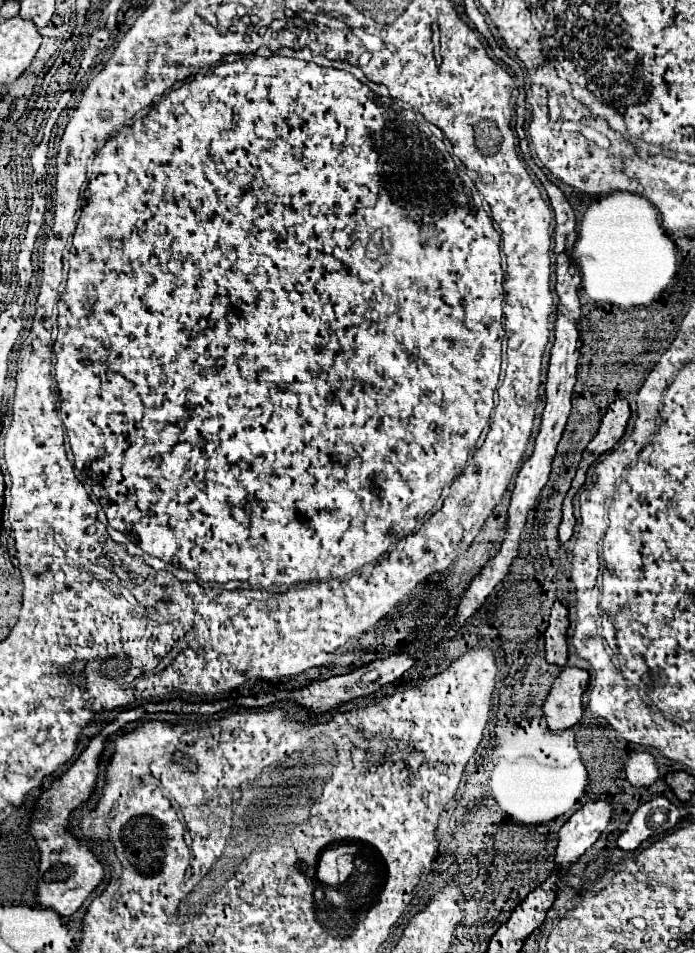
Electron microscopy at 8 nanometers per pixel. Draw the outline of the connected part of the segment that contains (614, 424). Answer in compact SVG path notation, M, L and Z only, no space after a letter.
M616 399L616 401L608 407L608 411L606 411L604 417L602 417L602 423L600 423L600 429L598 429L596 437L588 443L588 447L586 447L584 455L582 455L582 461L580 461L576 479L582 479L582 481L584 481L586 469L588 469L602 453L610 451L610 449L614 447L614 443L620 441L620 437L624 435L628 417L630 417L630 407L628 407L628 401L626 401L626 399Z

